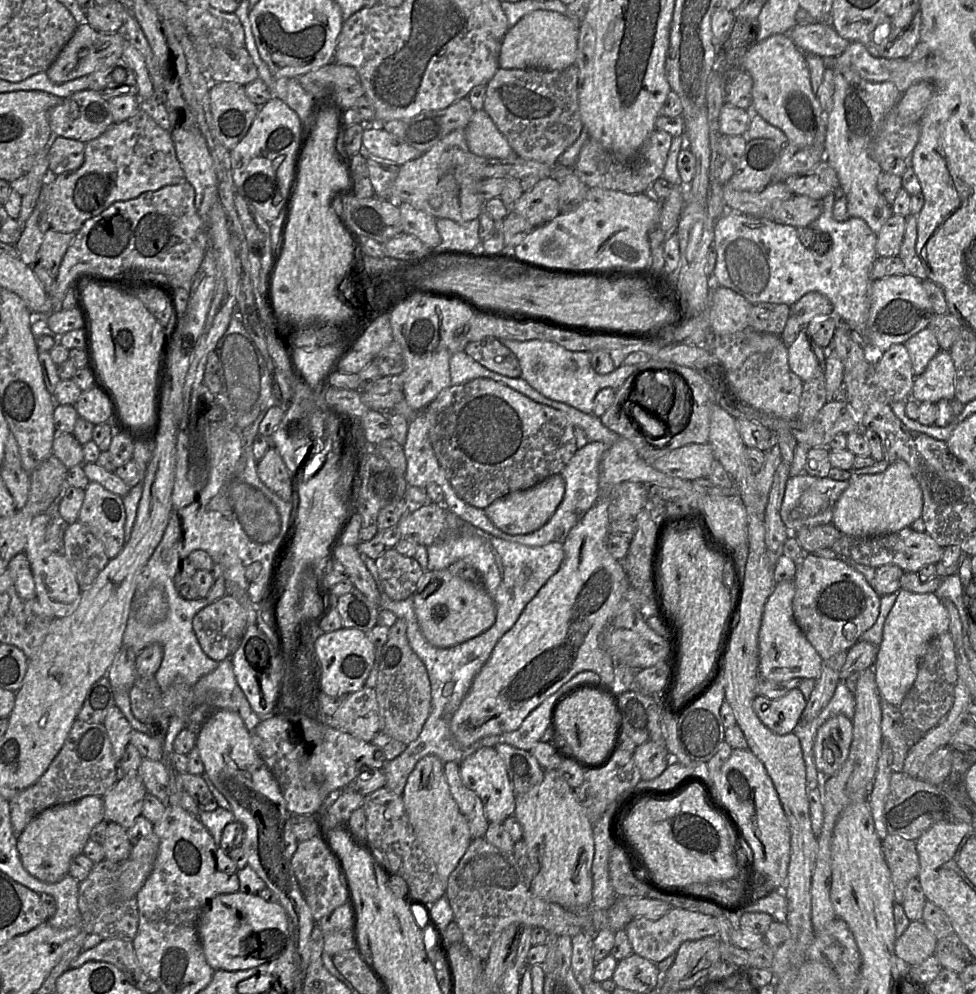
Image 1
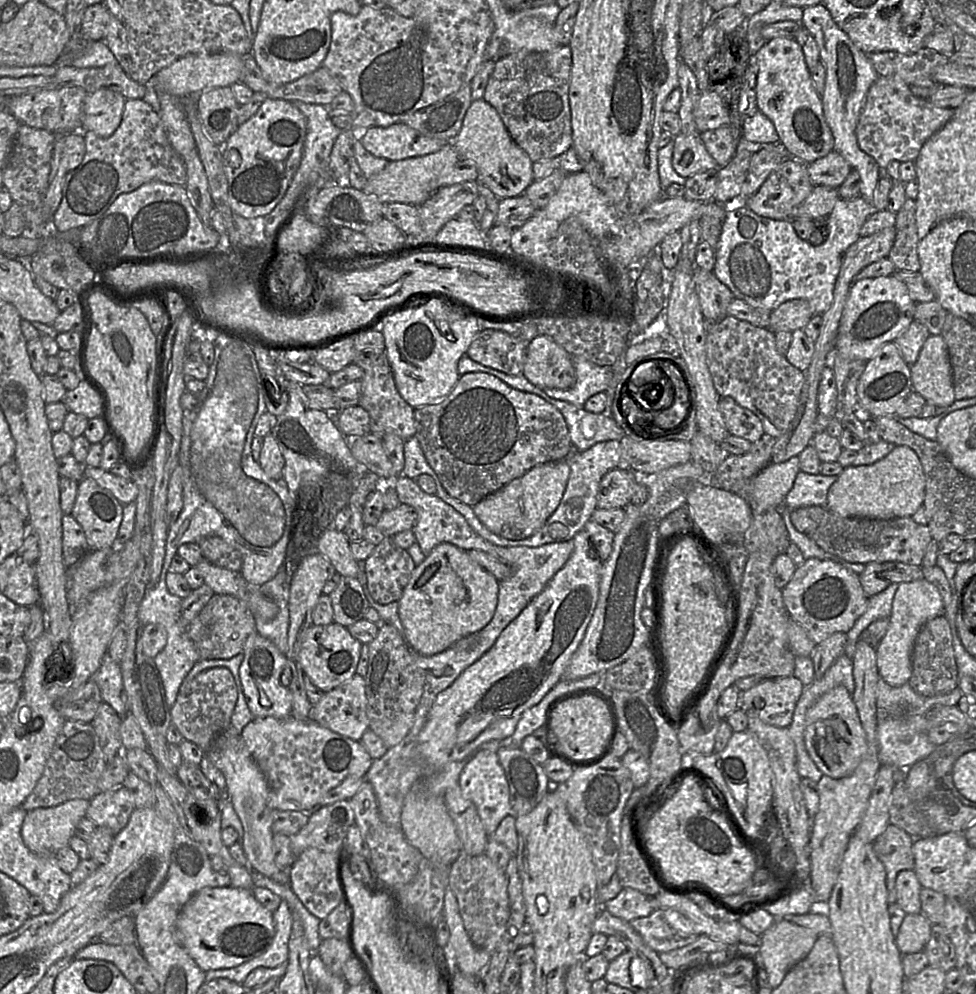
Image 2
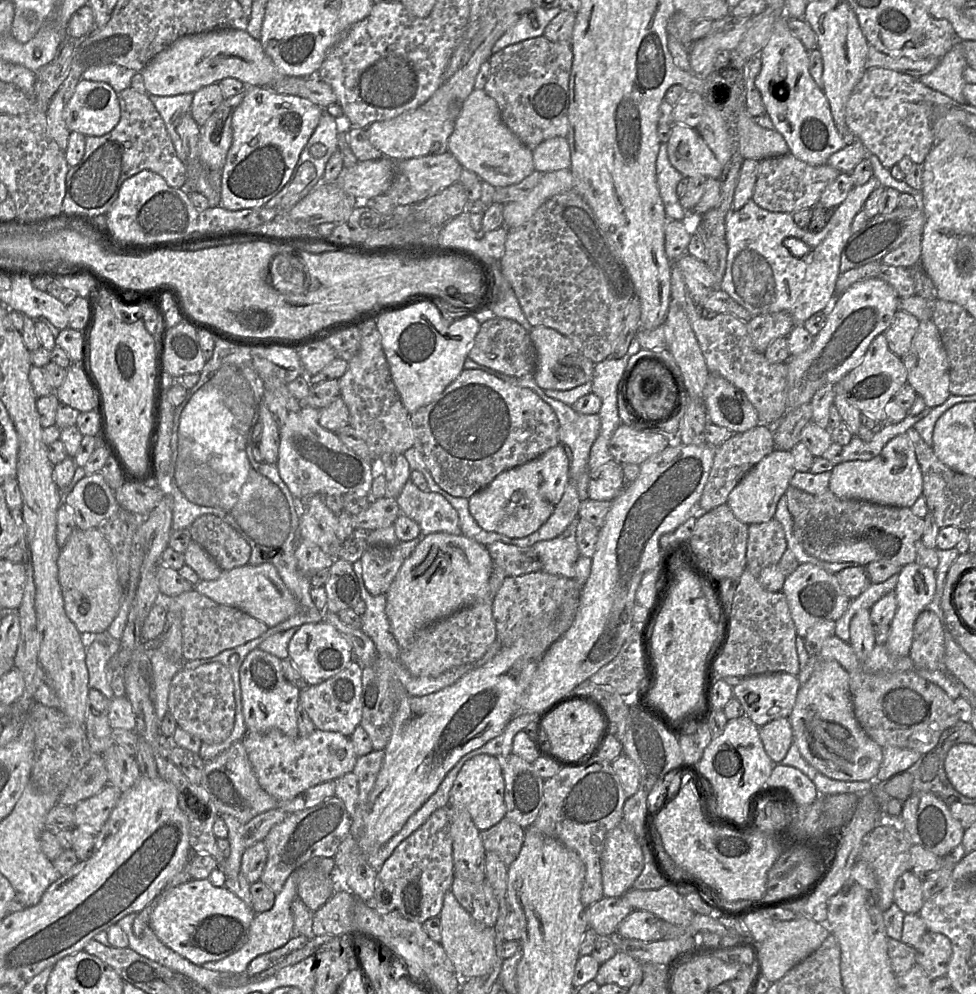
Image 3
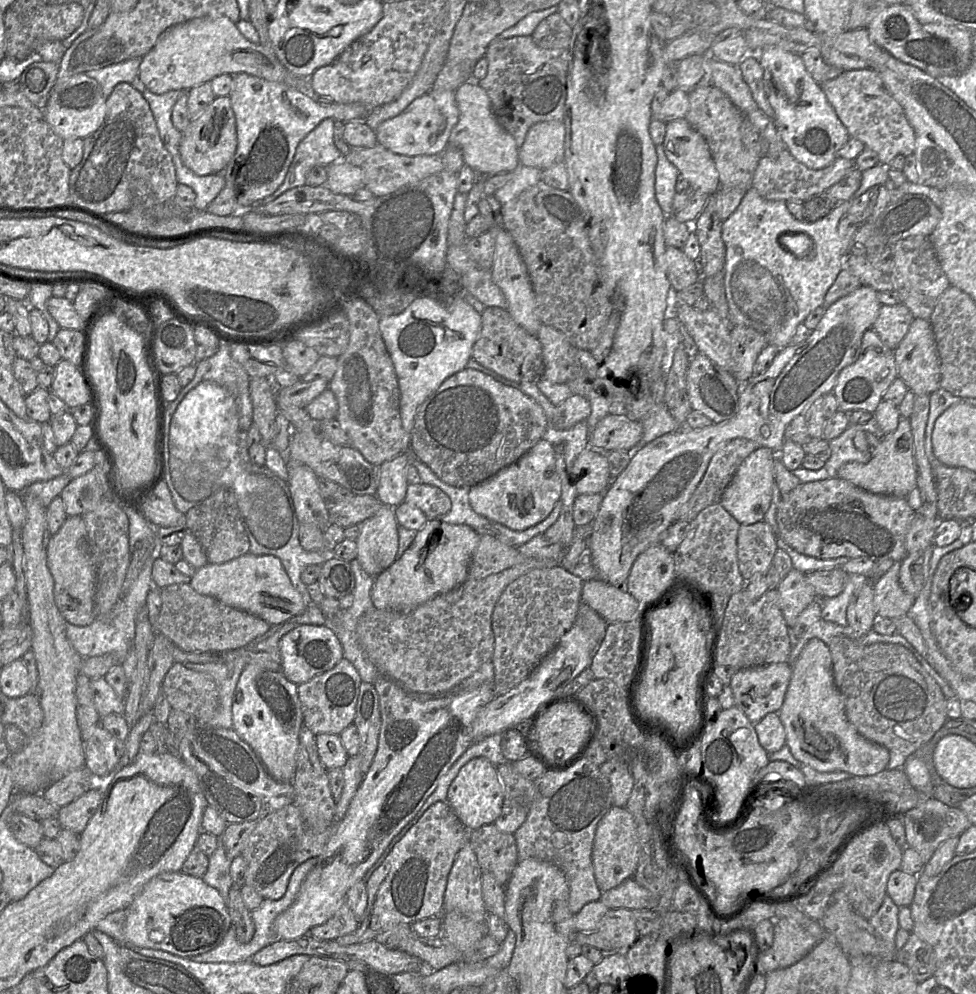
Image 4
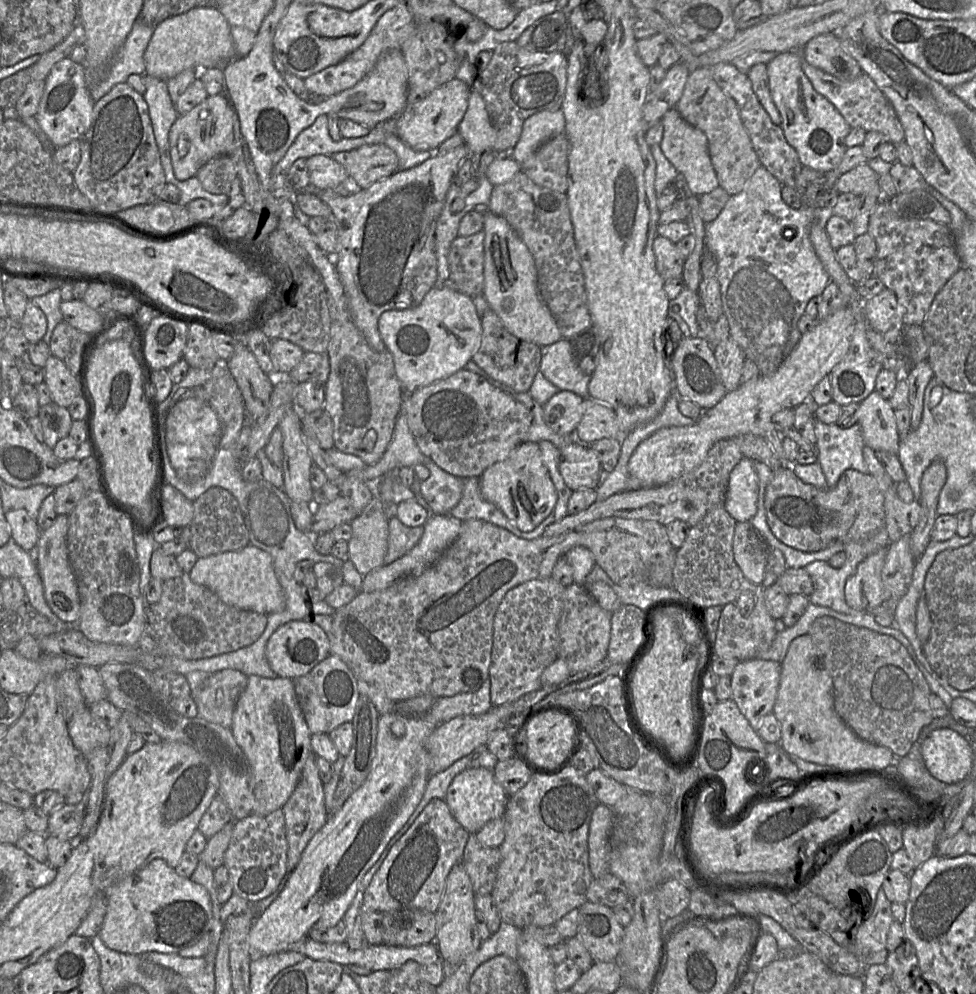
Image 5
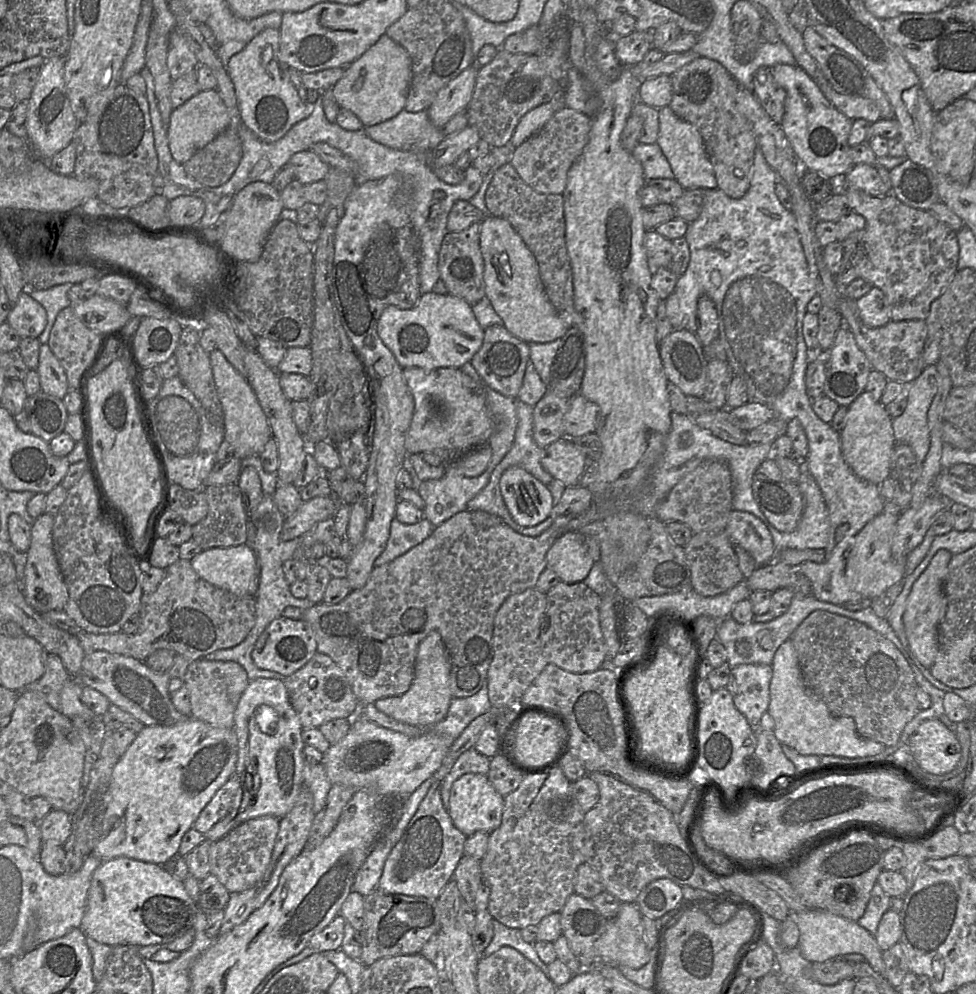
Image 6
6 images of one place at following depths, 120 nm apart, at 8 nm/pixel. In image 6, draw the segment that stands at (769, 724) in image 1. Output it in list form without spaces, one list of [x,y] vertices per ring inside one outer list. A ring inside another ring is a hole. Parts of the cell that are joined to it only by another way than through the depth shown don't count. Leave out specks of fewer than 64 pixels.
[[[740,664],[731,669],[726,685],[734,706],[745,716],[756,734],[760,728],[760,719],[769,706],[771,678],[771,665]]]

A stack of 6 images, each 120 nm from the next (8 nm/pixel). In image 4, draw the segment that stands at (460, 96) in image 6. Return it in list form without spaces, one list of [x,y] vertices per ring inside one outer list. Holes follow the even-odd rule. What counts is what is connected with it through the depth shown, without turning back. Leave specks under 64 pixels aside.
[[[431,89],[414,100],[401,114],[381,122],[374,131],[377,143],[395,154],[436,155],[448,147],[451,131],[458,120],[455,92]]]

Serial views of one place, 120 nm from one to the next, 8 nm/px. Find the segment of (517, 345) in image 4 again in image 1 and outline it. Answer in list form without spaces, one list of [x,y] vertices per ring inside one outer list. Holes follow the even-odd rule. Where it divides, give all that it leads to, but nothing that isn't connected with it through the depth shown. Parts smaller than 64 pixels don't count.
[[[483,338],[466,344],[464,351],[487,369],[511,378],[521,376],[515,354],[496,338]]]

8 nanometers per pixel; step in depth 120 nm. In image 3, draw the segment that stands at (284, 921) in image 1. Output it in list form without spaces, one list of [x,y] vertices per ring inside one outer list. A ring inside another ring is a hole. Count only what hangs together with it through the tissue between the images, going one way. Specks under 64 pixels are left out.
[[[191,879],[176,887],[165,888],[151,908],[149,926],[168,948],[197,966],[224,959],[243,947],[255,913],[225,886],[214,886],[210,879]]]

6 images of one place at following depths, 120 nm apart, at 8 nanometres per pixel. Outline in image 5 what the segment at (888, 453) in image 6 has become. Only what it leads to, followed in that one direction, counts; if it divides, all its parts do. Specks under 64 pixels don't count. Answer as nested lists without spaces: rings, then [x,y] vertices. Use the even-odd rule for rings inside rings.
[[[873,391],[859,403],[858,423],[864,444],[875,451],[898,455],[900,435],[896,425],[895,410],[889,400]]]

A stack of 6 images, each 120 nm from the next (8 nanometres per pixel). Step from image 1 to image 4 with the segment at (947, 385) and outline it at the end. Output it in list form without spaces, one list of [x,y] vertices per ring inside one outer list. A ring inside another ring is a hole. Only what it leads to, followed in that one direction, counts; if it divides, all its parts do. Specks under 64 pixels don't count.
[[[914,318],[894,354],[898,376],[915,394],[931,395],[941,387],[940,358],[930,319]]]

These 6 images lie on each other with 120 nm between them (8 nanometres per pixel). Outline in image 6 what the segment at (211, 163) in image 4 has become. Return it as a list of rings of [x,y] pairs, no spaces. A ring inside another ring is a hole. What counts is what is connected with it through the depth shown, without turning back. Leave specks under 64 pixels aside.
[[[216,89],[203,90],[181,106],[173,109],[168,126],[168,145],[174,160],[183,165],[194,153],[203,148],[230,126],[226,105]]]

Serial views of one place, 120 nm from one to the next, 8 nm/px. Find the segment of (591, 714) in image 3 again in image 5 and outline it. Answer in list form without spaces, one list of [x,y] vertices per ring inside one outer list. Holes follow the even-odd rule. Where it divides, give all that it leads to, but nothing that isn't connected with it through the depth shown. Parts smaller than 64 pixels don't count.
[[[548,711],[533,717],[524,731],[525,757],[540,767],[555,767],[567,756],[573,739],[573,724],[562,713]]]

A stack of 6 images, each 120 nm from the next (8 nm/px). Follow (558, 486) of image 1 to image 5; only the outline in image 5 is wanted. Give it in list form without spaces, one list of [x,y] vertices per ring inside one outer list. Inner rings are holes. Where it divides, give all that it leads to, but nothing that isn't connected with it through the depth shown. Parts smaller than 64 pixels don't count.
[[[522,442],[505,460],[488,467],[480,476],[479,487],[482,497],[497,506],[523,532],[530,532],[542,523],[557,502],[557,492],[537,442]]]

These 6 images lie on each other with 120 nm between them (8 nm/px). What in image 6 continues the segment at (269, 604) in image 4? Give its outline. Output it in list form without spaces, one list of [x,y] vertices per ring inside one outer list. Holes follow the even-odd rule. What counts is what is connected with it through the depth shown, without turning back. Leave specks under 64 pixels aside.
[[[246,544],[202,550],[190,560],[197,575],[236,596],[255,597],[259,587],[259,566],[255,551]]]

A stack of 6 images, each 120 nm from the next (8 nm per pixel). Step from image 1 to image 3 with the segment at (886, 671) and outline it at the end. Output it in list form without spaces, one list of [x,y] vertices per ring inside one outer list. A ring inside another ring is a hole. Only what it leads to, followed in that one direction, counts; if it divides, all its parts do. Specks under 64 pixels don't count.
[[[916,562],[901,567],[895,588],[897,610],[890,624],[885,646],[894,657],[910,655],[914,624],[919,614],[931,604],[936,592],[935,570],[921,566]]]

